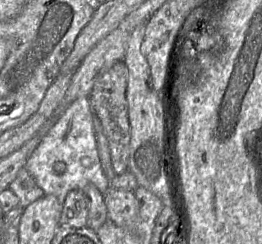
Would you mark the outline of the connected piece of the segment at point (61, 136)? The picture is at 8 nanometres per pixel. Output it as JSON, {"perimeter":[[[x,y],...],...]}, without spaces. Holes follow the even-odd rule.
{"perimeter":[[[87,97],[76,99],[62,111],[24,167],[38,187],[45,194],[54,195],[62,206],[68,192],[74,189],[82,190],[88,184],[97,187],[102,194],[107,191],[110,186],[98,155],[93,126],[93,111]],[[56,162],[65,163],[66,169],[63,173],[55,172],[54,164]]]}

